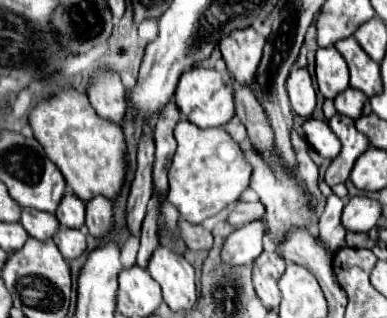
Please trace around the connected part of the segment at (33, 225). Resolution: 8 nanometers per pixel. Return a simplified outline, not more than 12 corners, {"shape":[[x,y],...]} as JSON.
{"shape":[[22,208],[20,224],[36,240],[52,238],[58,220],[50,212]]}

